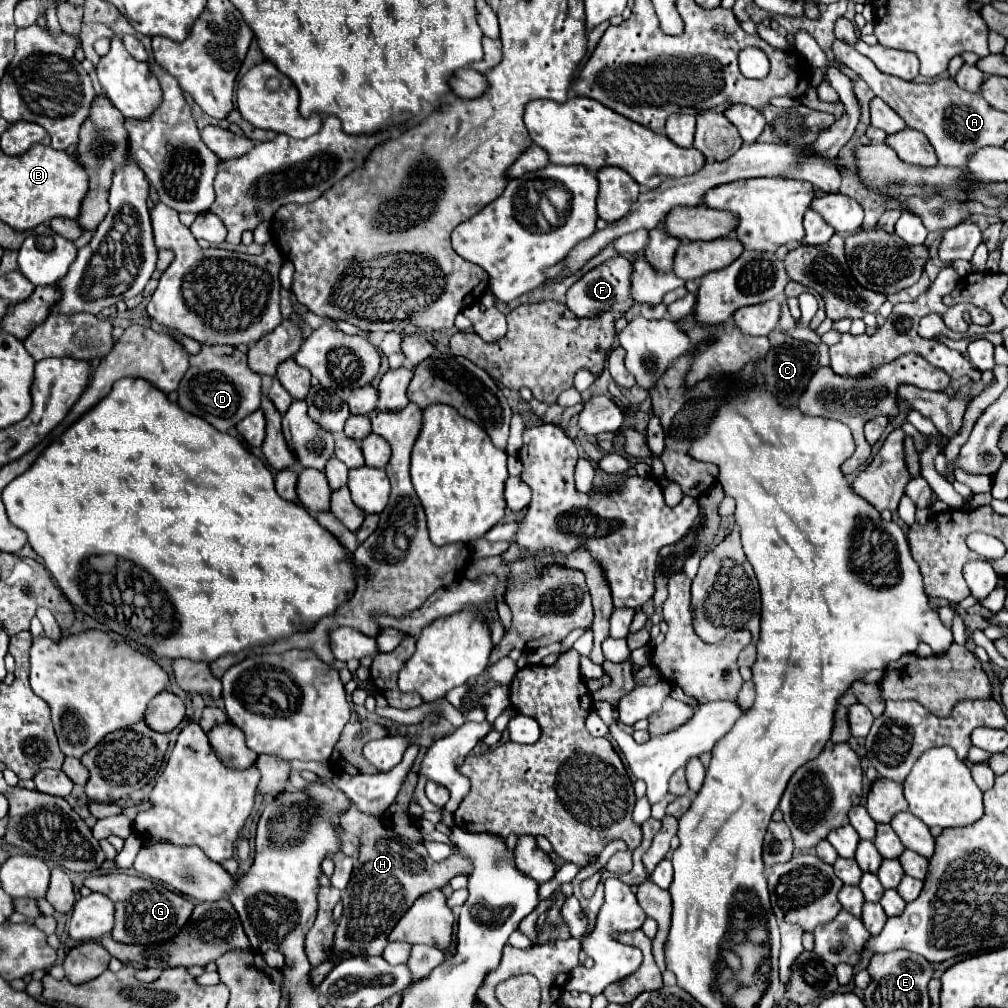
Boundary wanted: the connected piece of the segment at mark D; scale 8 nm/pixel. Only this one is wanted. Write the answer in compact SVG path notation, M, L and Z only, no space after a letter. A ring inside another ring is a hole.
M213 345L203 347L199 355L191 355L191 367L179 385L179 405L203 417L217 431L229 431L243 417L251 415L261 405L261 375L253 373L247 365L247 357L237 347Z

